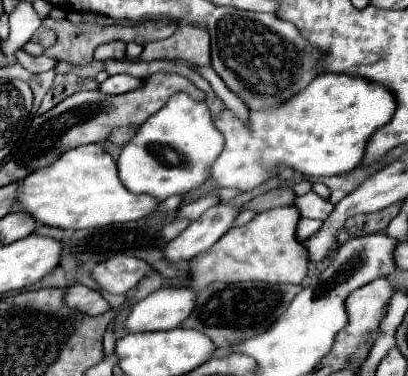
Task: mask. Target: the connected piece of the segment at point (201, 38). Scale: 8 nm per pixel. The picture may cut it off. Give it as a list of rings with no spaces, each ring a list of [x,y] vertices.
[[[179,25],[169,39],[147,43],[139,57],[123,57],[121,61],[187,59],[195,65],[207,65],[209,55],[209,31],[203,25]]]

